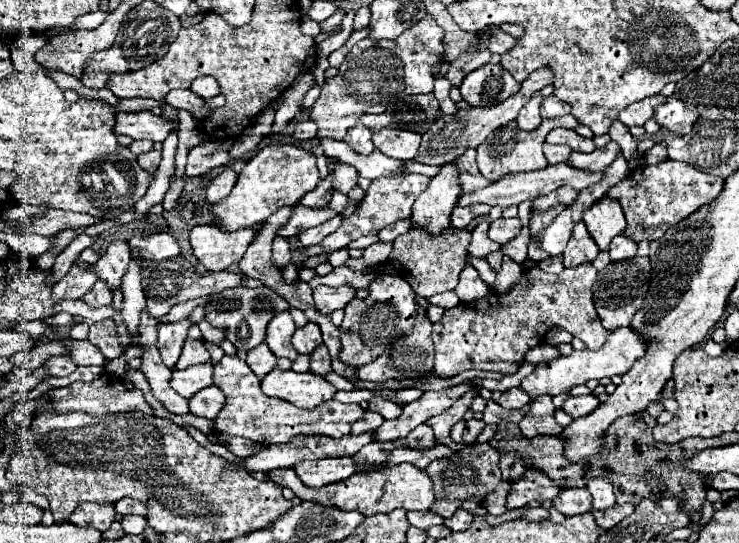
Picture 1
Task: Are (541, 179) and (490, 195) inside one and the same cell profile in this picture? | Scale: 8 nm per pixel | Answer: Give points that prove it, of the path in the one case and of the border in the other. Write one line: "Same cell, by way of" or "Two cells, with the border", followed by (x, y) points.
Same cell, by way of (515, 188)

